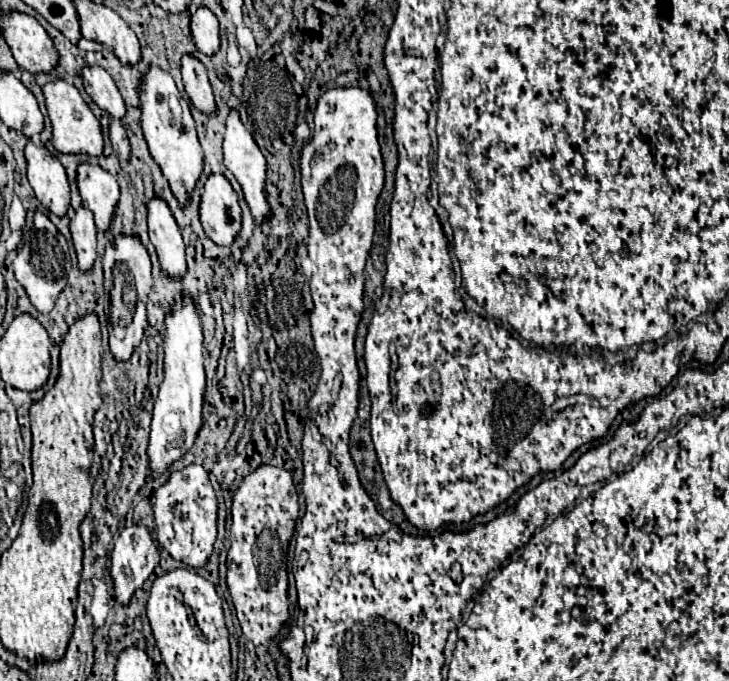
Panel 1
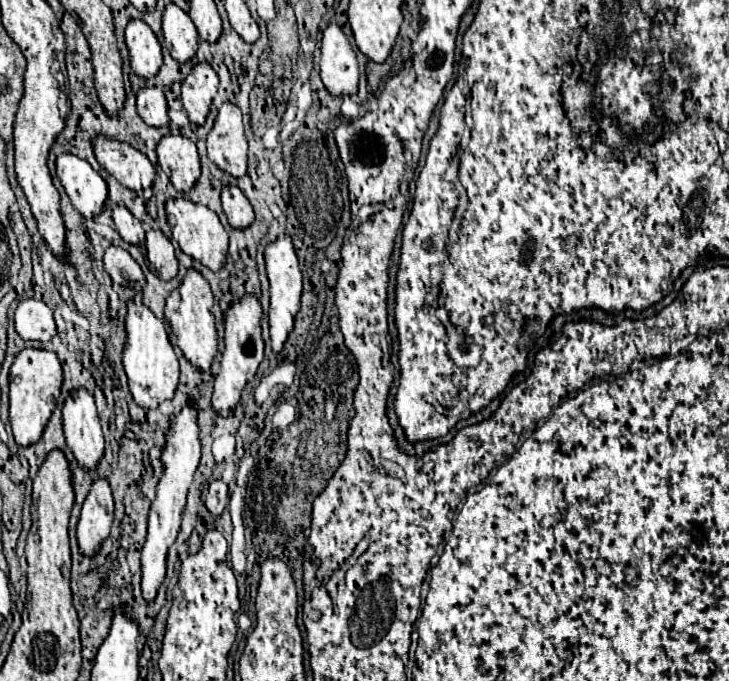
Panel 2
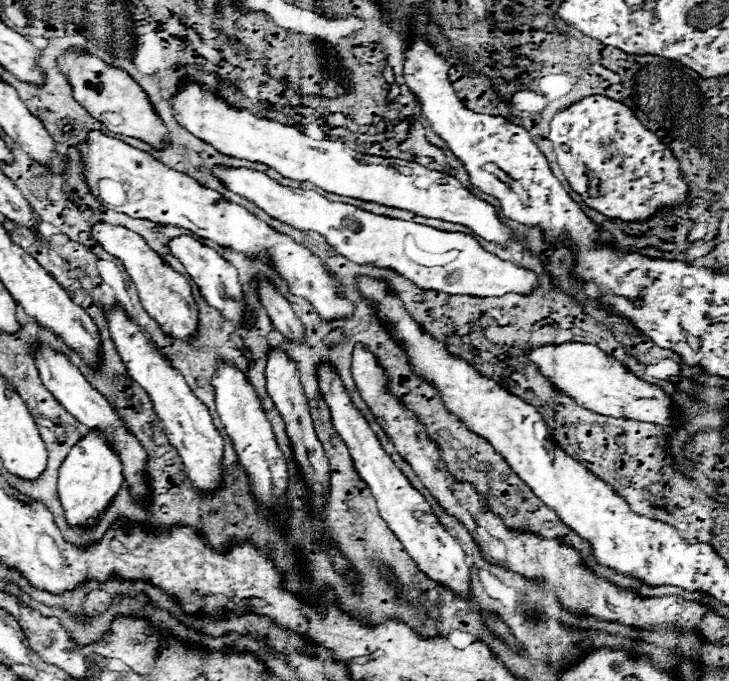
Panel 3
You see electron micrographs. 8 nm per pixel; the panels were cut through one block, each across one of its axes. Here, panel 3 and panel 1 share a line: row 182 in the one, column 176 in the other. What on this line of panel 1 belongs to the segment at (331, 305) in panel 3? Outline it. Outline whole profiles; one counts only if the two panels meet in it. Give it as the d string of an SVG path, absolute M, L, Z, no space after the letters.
M156 66L148 70L148 74L142 80L140 86L140 96L142 96L142 128L144 128L144 138L148 142L150 154L160 166L164 178L170 182L170 190L180 202L180 206L188 206L190 194L202 174L202 148L198 144L196 136L196 124L190 114L188 102L182 98L178 92L172 76Z

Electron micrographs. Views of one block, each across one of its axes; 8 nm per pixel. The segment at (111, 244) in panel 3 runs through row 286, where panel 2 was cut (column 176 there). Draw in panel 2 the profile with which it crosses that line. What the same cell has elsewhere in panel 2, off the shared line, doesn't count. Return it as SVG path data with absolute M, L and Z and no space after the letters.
M164 136L158 146L158 164L178 192L190 192L200 178L196 144L184 136Z

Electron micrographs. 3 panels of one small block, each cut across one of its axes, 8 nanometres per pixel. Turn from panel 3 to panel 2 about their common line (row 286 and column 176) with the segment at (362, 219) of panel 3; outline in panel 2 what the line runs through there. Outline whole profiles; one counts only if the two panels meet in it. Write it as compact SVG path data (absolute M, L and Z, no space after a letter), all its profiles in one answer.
M188 404L180 412L178 418L174 418L170 432L166 436L166 448L162 454L164 462L164 474L158 482L156 502L152 502L150 516L148 516L148 538L142 548L142 596L146 602L152 602L158 594L158 588L166 576L166 554L168 548L174 544L176 534L180 530L182 522L182 510L186 506L186 492L192 482L192 476L200 462L200 440L198 440L198 424L196 424L196 406Z

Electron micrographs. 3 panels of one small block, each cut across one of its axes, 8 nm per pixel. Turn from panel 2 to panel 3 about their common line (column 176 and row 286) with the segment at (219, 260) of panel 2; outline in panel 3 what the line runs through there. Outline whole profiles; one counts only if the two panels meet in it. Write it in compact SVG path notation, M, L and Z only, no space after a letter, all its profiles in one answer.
M178 236L178 238L170 240L168 246L170 246L172 254L182 262L186 272L192 276L192 280L198 284L198 290L206 298L206 302L210 306L214 306L228 322L238 326L242 316L244 316L242 312L246 306L244 292L242 292L242 286L238 282L238 270L230 262L226 262L216 250L204 246L202 242L194 240L192 236Z

